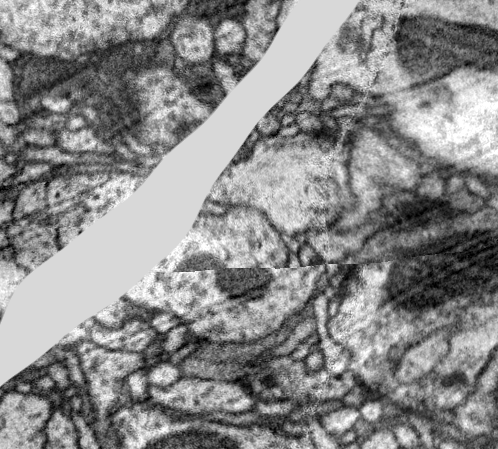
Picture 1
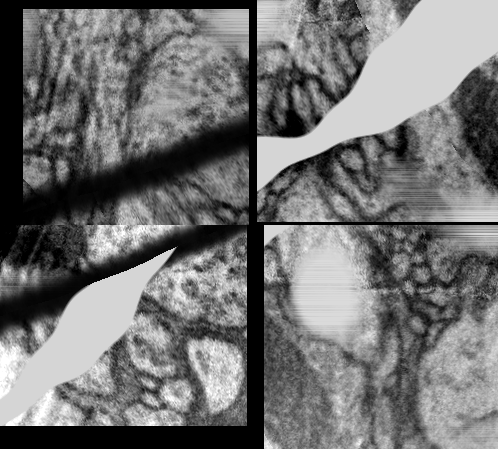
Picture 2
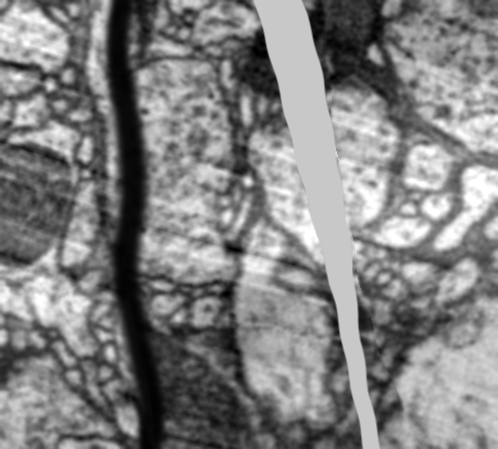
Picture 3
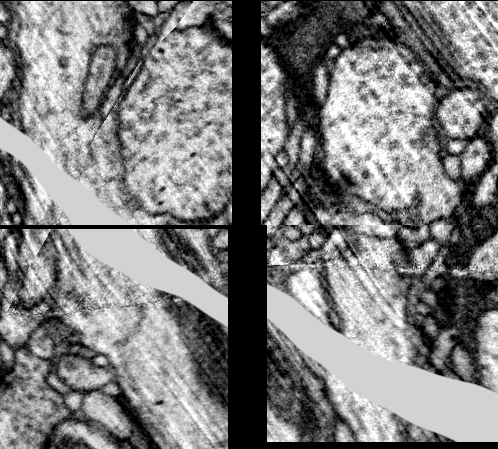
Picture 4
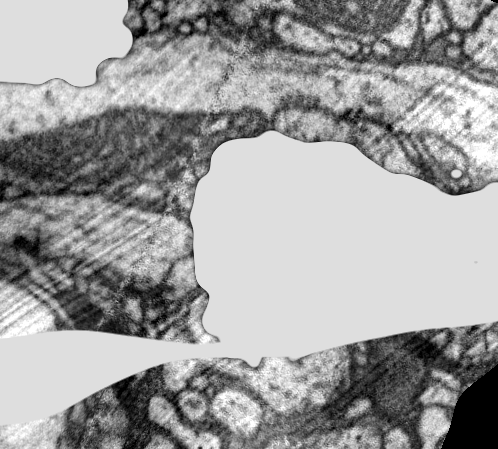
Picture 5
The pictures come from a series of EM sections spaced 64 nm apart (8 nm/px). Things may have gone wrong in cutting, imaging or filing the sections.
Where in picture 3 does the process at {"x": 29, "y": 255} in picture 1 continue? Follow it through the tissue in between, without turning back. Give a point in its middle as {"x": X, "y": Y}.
{"x": 158, "y": 44}

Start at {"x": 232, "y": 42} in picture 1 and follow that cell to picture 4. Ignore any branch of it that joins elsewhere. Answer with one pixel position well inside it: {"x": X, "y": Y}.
{"x": 480, "y": 153}

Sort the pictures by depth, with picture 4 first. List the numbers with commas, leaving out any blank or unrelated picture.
4, 5, 3, 2, 1

